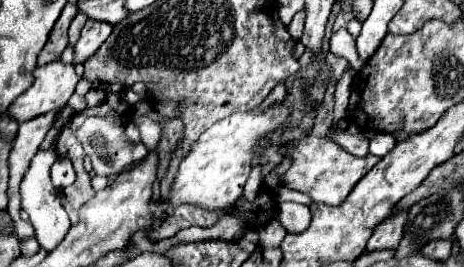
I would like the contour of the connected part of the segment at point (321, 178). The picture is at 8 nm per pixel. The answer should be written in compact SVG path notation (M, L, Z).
M307 135L295 143L295 149L287 149L287 155L291 155L295 161L291 169L281 177L281 183L285 187L297 189L301 193L307 193L315 203L325 203L325 205L339 205L347 199L347 195L353 191L357 181L361 181L373 165L381 161L381 157L375 155L365 155L357 157L339 147L337 143L325 139L325 137L315 137Z

